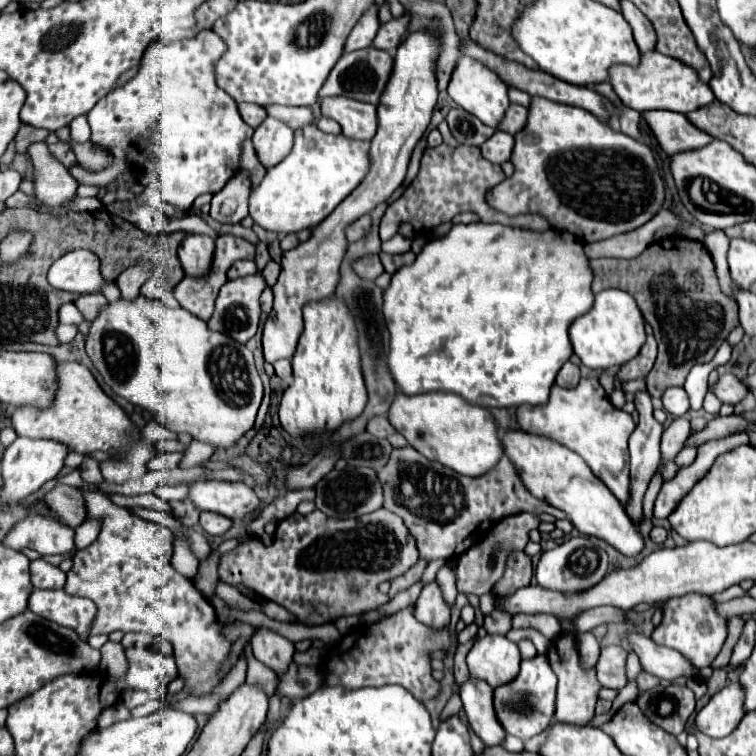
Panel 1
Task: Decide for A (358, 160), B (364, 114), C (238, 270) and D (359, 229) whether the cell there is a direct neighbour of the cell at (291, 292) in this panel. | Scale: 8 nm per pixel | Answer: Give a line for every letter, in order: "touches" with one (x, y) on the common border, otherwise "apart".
A: touches (351, 191)
B: touches (377, 122)
C: apart
D: touches (350, 223)

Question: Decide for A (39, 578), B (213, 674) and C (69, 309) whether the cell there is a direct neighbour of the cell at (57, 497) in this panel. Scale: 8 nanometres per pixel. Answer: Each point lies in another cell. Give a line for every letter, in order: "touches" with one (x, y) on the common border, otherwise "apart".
A: apart
B: touches (84, 502)
C: apart

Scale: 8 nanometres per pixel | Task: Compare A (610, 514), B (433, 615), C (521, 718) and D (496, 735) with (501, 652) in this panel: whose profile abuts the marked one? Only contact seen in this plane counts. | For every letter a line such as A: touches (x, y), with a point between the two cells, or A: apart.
A: apart
B: apart
C: touches (511, 679)
D: touches (482, 679)

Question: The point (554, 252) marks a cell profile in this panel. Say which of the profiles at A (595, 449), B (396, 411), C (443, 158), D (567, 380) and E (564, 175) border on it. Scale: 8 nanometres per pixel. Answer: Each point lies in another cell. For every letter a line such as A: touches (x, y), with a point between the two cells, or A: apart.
A: touches (538, 404)
B: touches (449, 392)
C: touches (515, 227)
D: touches (558, 371)
E: touches (568, 234)

